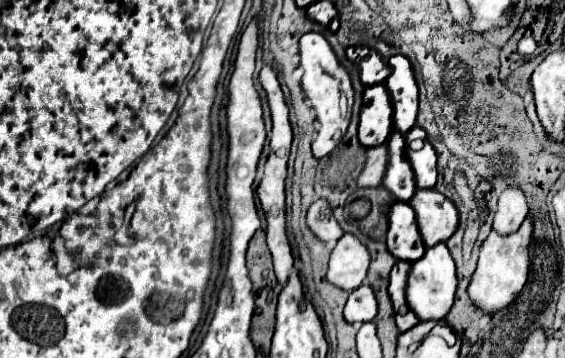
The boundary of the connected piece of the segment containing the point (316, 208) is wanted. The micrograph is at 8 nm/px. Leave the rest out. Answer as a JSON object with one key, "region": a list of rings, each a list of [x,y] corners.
{"region":[[[316,200],[308,212],[306,212],[306,224],[308,228],[318,236],[318,240],[322,242],[328,242],[328,244],[334,244],[342,238],[342,228],[338,226],[338,222],[334,220],[332,216],[332,210],[328,206],[326,200]]]}

